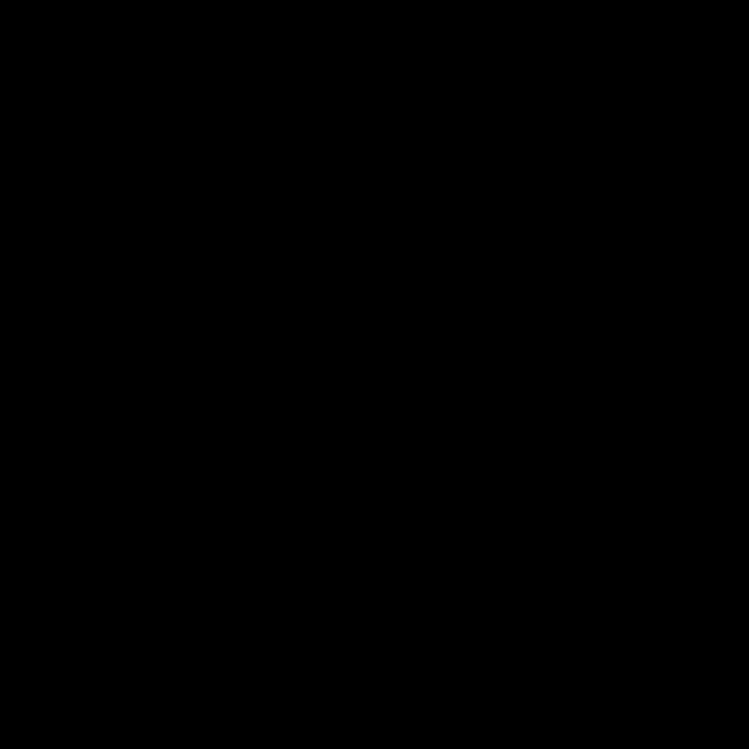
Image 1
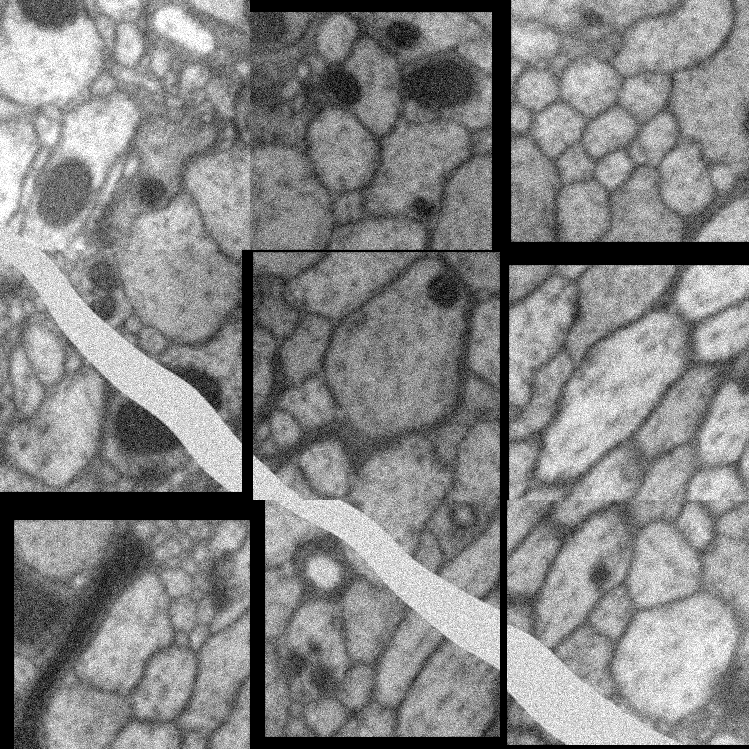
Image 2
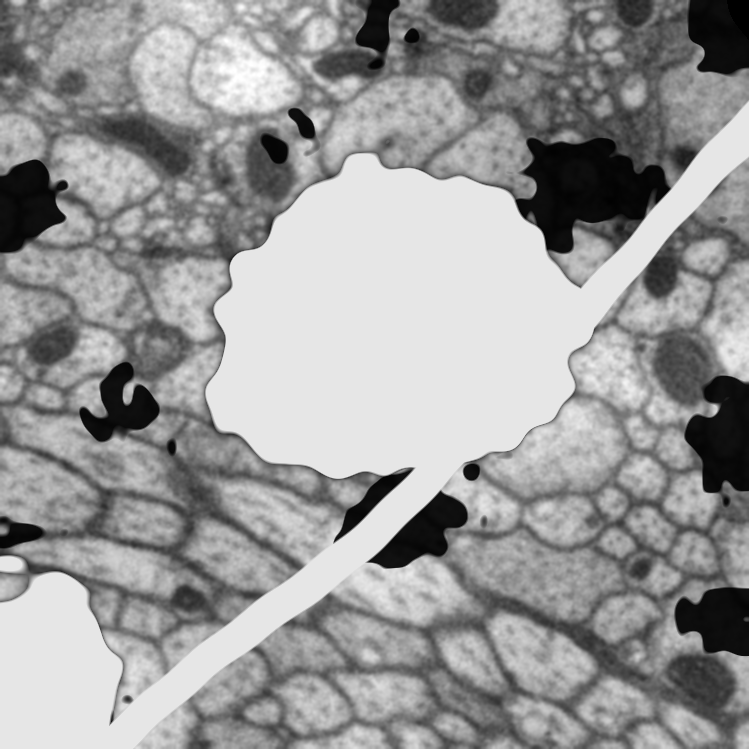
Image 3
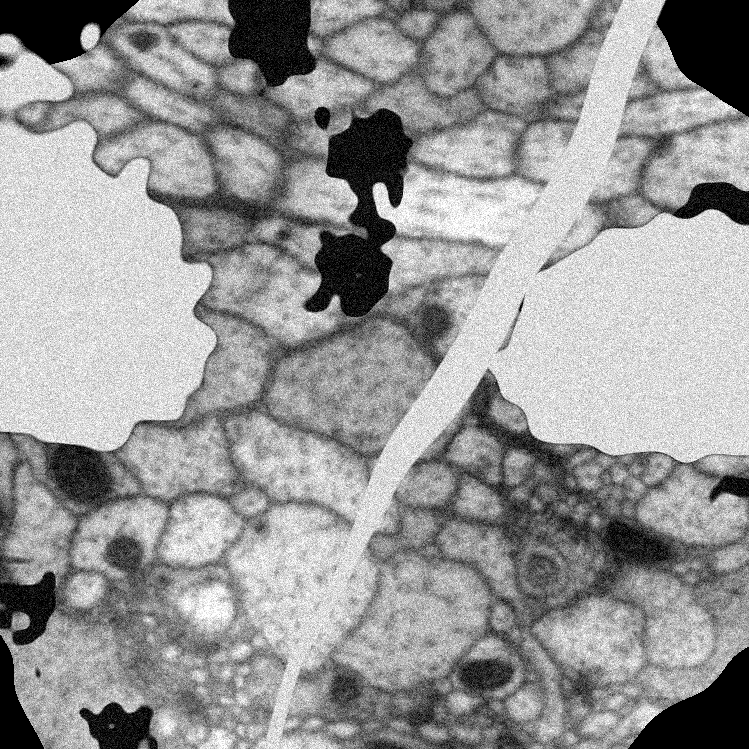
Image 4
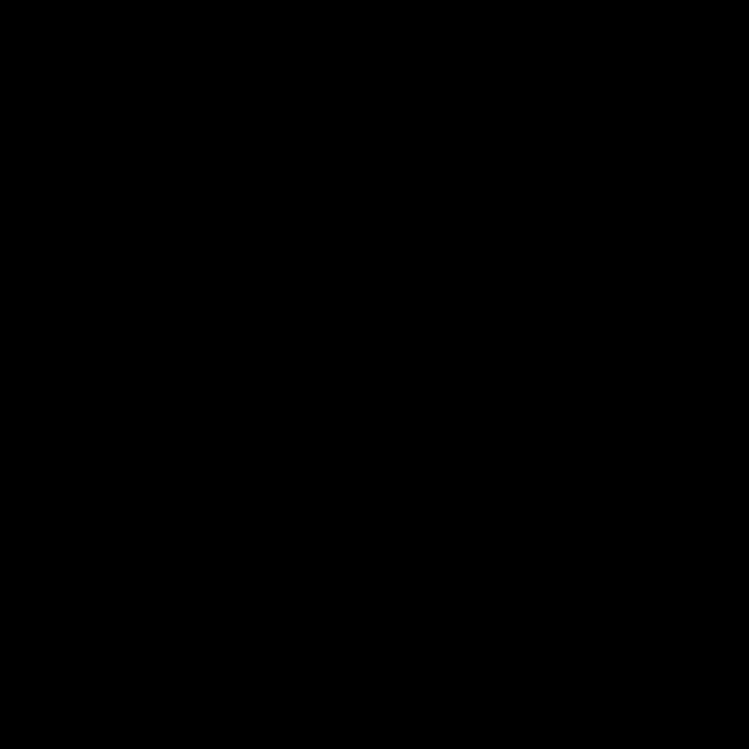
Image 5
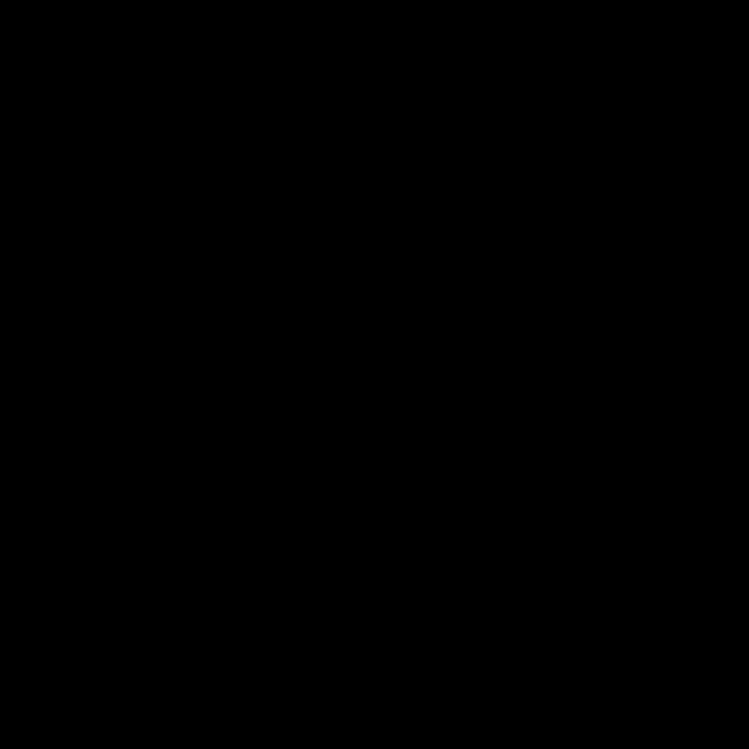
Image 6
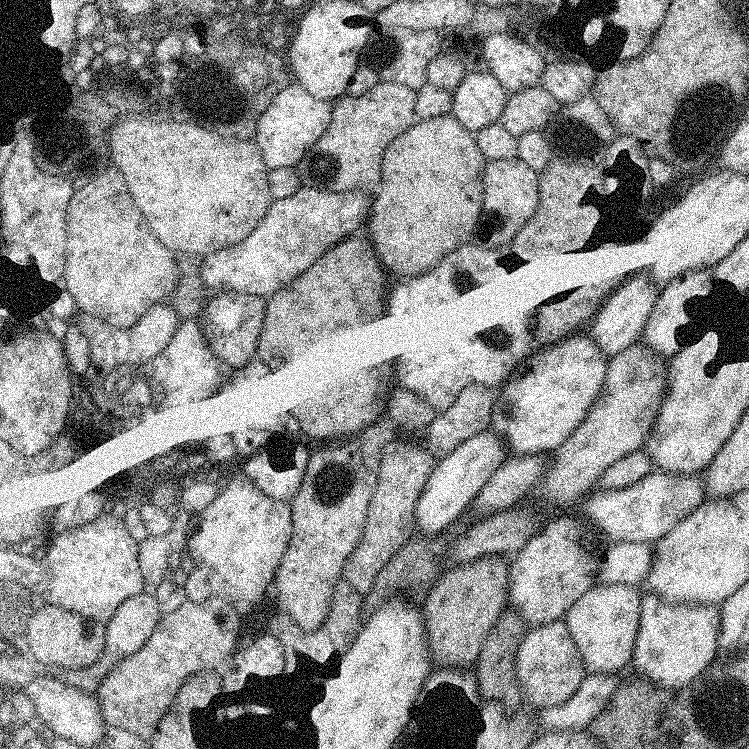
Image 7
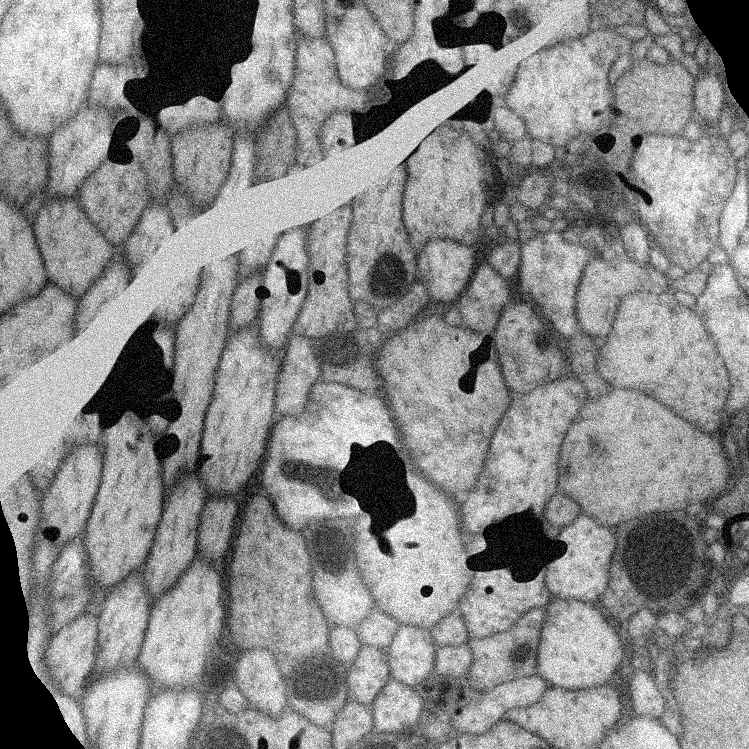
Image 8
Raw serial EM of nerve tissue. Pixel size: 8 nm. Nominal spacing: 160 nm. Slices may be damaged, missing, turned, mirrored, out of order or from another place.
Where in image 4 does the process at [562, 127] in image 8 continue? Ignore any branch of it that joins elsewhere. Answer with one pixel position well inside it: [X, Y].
[690, 506]

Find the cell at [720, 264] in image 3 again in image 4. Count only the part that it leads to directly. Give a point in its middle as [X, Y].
[84, 590]

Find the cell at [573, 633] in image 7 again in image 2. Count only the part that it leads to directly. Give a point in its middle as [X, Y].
[715, 494]

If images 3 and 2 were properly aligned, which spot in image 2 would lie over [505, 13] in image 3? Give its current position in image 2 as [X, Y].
[78, 141]

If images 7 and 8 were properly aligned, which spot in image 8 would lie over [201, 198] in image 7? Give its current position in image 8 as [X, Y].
[611, 455]

